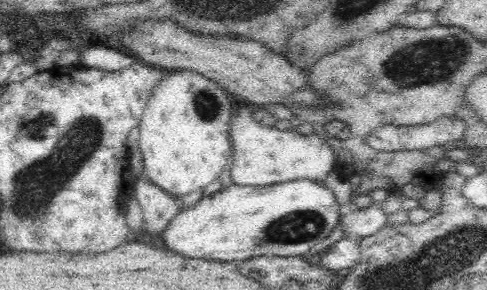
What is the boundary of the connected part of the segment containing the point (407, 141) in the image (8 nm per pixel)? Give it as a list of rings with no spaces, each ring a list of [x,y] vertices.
[[[441,117],[435,123],[419,127],[383,125],[377,131],[373,131],[365,142],[379,152],[426,151],[444,143],[459,145],[465,130],[466,123],[461,119]]]

